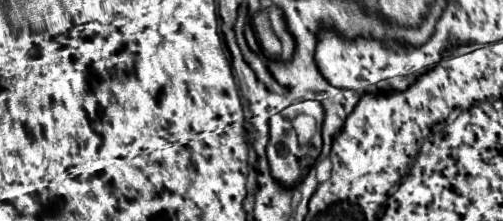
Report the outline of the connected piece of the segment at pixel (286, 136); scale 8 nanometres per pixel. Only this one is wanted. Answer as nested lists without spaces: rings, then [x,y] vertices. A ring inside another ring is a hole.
[[[303,100],[303,102],[291,104],[291,106],[287,106],[285,110],[281,110],[281,112],[277,112],[277,114],[271,116],[271,120],[269,120],[271,132],[269,132],[269,144],[267,144],[267,158],[269,158],[271,174],[273,174],[275,180],[283,182],[285,186],[293,186],[293,184],[297,182],[297,178],[305,176],[307,168],[309,168],[309,166],[315,162],[315,158],[319,156],[321,124],[323,124],[323,106],[321,106],[321,102],[317,102],[317,100]],[[297,114],[309,114],[309,116],[313,116],[313,118],[317,120],[317,132],[315,132],[315,136],[313,136],[305,146],[299,146],[297,134],[295,134],[293,126],[291,126],[291,122],[293,122],[293,118],[295,118]]]

